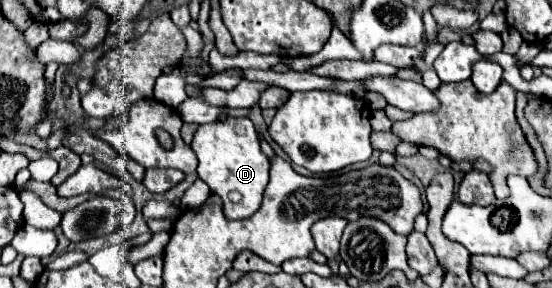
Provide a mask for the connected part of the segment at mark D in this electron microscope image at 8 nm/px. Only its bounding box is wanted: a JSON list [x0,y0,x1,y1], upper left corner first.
[192,117,270,219]

